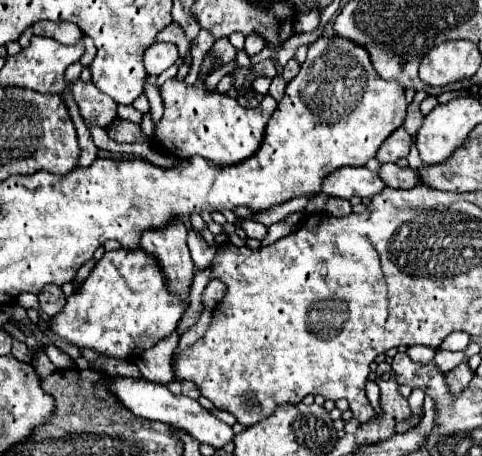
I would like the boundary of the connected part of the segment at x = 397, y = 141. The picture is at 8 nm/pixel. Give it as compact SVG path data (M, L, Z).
M401 126L381 144L381 150L377 150L375 158L379 162L397 162L409 156L409 146L411 146L411 136Z

